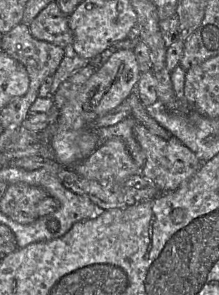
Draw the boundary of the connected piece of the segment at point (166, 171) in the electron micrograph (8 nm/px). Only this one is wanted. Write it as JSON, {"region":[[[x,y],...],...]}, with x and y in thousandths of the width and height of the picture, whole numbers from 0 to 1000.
{"region":[[[639,417],[612,424],[607,458],[662,522],[639,590],[703,617],[735,651],[804,644],[922,556],[863,502],[790,461],[744,471]]]}

